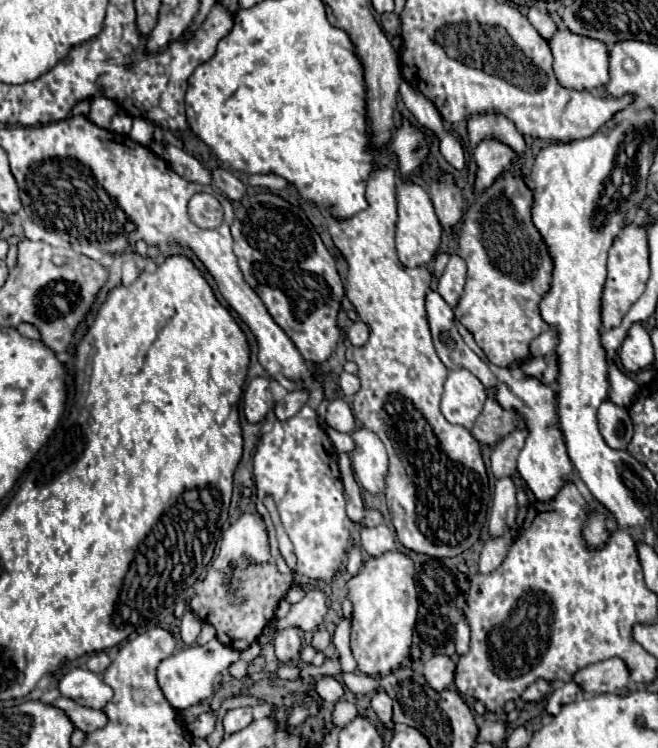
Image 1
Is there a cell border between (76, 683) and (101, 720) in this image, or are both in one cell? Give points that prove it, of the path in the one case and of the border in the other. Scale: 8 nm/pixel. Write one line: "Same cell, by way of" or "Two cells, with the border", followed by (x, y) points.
Two cells, with the border (62, 697), (71, 698), (71, 700), (75, 700), (75, 702), (78, 702), (80, 705), (88, 706), (92, 709), (103, 709)

